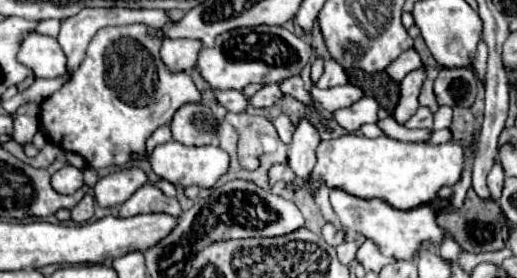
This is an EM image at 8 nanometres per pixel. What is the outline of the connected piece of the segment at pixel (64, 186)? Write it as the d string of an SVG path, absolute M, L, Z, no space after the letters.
M66 165L62 169L58 169L54 175L52 175L52 187L62 193L62 195L72 195L74 191L78 191L80 187L84 185L84 177L82 177L82 171L72 167L72 165Z

